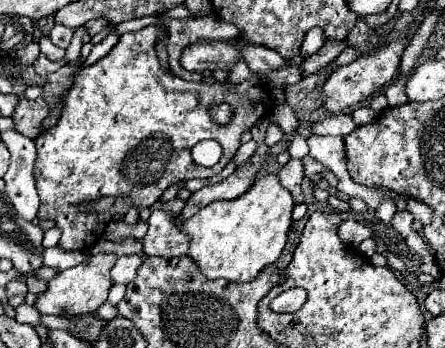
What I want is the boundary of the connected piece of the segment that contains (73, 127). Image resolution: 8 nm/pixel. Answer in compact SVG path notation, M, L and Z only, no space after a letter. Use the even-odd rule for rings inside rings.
M147 26L139 32L129 32L119 38L119 44L113 46L113 50L97 60L91 66L81 68L81 72L75 76L75 84L65 96L65 108L55 128L43 132L35 144L37 144L37 158L35 158L35 182L39 192L39 220L53 220L57 228L61 230L59 246L63 250L87 250L93 242L97 242L105 232L105 220L97 220L97 214L79 210L77 206L85 202L99 200L101 196L113 196L115 204L105 214L115 212L127 212L131 206L137 210L149 208L153 202L161 198L161 194L179 182L187 182L191 178L211 178L213 174L219 174L233 158L241 144L241 134L249 130L257 120L261 120L269 104L273 108L275 102L271 102L271 94L267 94L265 88L251 88L251 92L233 92L233 82L187 82L179 76L173 76L171 70L161 68L155 46L159 44L157 36L165 36L165 30L157 26ZM225 100L233 100L235 108L235 120L231 120L229 126L217 126L209 114L209 104L221 104ZM205 140L217 140L223 148L223 156L219 164L213 168L205 168L193 162L191 148Z

